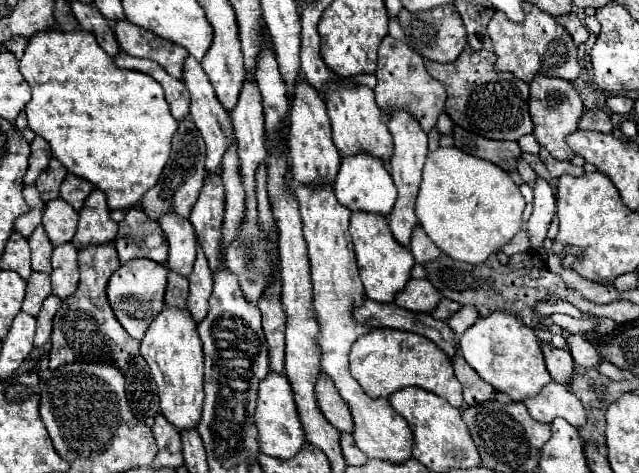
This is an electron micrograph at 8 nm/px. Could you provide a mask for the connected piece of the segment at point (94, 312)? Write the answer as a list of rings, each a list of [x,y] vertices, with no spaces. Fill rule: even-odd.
[[[98,244],[86,246],[78,252],[78,268],[80,268],[80,282],[72,296],[62,300],[60,310],[54,318],[52,330],[52,348],[50,348],[50,366],[52,370],[64,366],[68,362],[82,362],[82,360],[108,360],[116,362],[120,370],[130,362],[132,356],[138,354],[140,342],[136,342],[120,322],[114,318],[114,312],[106,300],[106,282],[120,266],[114,244]]]

